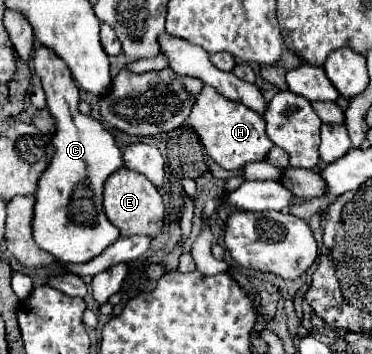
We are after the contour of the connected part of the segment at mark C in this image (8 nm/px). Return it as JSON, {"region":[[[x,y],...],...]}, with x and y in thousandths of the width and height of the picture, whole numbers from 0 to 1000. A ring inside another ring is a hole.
{"region":[[[102,130],[86,181],[124,260],[124,305],[151,345],[140,384],[145,441],[108,492],[91,548],[86,667],[113,706],[134,712],[161,740],[237,740],[323,667],[317,644],[296,633],[274,593],[274,537],[285,503],[328,469],[328,429],[301,373],[285,367],[269,339],[210,311],[215,260],[167,164],[124,141],[124,130]]]}

